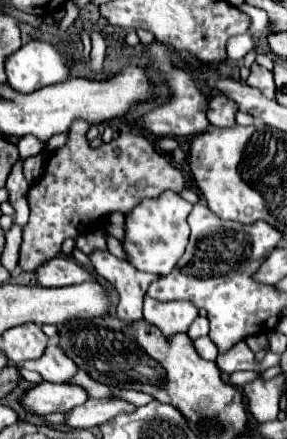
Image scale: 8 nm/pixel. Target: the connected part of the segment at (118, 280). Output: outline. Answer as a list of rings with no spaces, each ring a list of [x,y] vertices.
[[[92,252],[90,254],[94,270],[108,280],[120,294],[118,302],[118,318],[124,322],[142,320],[142,300],[148,286],[158,278],[156,274],[142,272],[132,268],[130,262],[124,262],[108,252]]]

